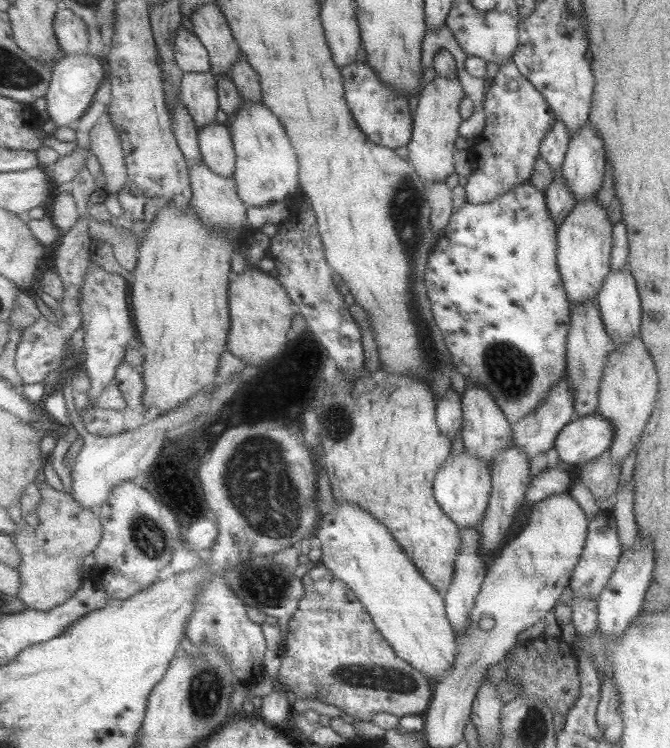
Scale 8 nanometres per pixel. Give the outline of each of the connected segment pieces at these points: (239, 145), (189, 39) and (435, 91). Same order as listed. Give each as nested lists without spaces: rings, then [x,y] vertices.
[[[245,100],[237,119],[230,123],[239,160],[235,178],[248,206],[270,206],[302,191],[299,152],[283,120],[265,103]]]
[[[182,26],[176,39],[177,61],[187,72],[213,72],[211,52],[196,32]]]
[[[437,74],[434,80],[424,84],[421,92],[415,116],[415,135],[408,146],[409,161],[423,177],[424,184],[445,182],[450,174],[454,174],[454,140],[458,138],[458,126],[462,122],[458,108],[466,95],[458,75],[448,78]]]

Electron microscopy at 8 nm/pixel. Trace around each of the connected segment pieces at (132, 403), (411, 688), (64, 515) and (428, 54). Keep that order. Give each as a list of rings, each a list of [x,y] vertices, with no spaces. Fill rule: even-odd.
[[[124,359],[123,362],[116,380],[122,387],[129,409],[145,413],[148,411],[144,407],[144,396],[147,394],[145,377],[140,374],[138,367],[132,366],[128,360]]]
[[[322,563],[310,569],[303,576],[303,581],[307,585],[307,595],[301,600],[299,611],[289,624],[287,650],[282,657],[279,682],[290,689],[294,697],[321,699],[360,721],[372,721],[381,712],[391,712],[400,718],[423,715],[431,706],[432,698],[427,676],[396,652],[354,589]]]
[[[44,484],[44,502],[40,502],[37,511],[40,514],[40,526],[22,526],[16,535],[23,554],[21,572],[23,587],[20,598],[36,610],[54,610],[72,600],[85,584],[83,566],[90,554],[95,554],[103,541],[105,528],[98,511],[84,509],[72,493],[56,490],[54,486]]]
[[[444,24],[444,27],[438,31],[426,30],[422,45],[422,66],[424,68],[433,66],[434,57],[440,49],[449,50],[453,54],[454,58],[458,60],[458,70],[462,74],[464,72],[464,60],[468,57],[467,52],[464,52],[463,47],[453,38],[447,24]]]

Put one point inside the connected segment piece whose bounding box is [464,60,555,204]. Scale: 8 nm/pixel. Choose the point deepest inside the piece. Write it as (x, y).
(518, 117)

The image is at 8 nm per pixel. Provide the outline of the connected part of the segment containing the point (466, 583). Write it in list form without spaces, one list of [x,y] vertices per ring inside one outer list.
[[[460,528],[462,544],[456,559],[452,584],[445,590],[448,620],[456,632],[465,632],[471,625],[471,612],[487,568],[479,554],[480,532],[477,528]]]

